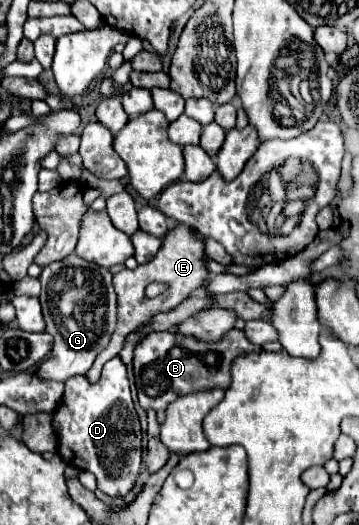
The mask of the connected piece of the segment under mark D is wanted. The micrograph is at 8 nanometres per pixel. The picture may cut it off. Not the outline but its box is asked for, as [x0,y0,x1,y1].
[52,357,142,495]

